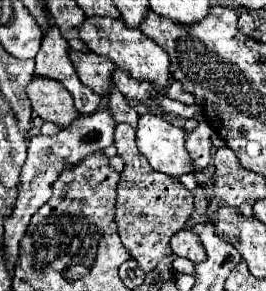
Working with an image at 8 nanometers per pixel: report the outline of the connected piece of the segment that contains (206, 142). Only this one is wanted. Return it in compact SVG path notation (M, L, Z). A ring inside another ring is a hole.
M204 122L198 128L194 128L192 132L188 132L186 148L188 148L190 158L194 160L196 172L204 170L210 164L210 146L212 146L210 136L212 134L214 134L214 130L208 124L204 124Z

